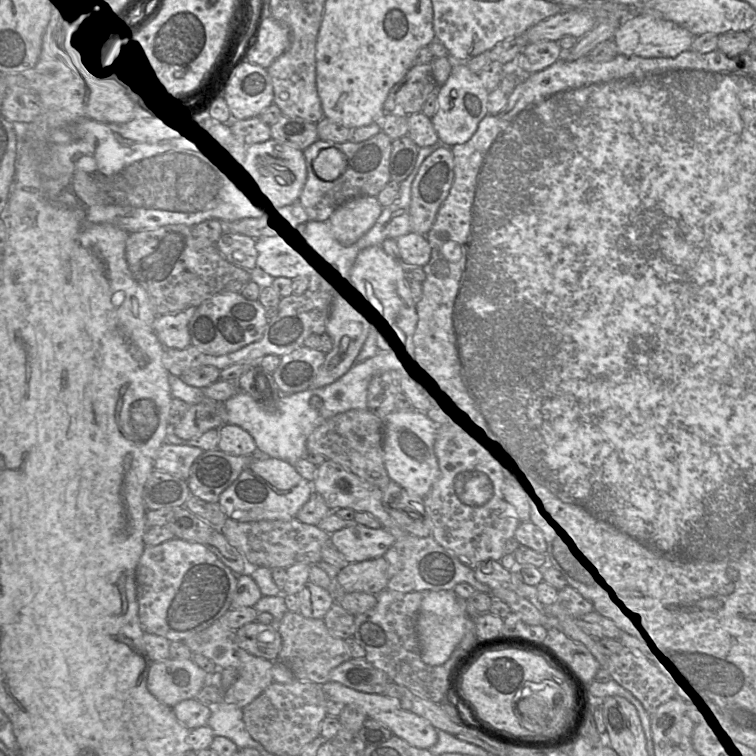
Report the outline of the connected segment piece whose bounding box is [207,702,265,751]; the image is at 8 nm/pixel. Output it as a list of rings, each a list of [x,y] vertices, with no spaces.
[[[221,702],[213,707],[207,725],[213,730],[215,736],[229,738],[238,749],[252,747],[265,751],[262,745],[255,741],[246,730],[242,708],[236,705]]]

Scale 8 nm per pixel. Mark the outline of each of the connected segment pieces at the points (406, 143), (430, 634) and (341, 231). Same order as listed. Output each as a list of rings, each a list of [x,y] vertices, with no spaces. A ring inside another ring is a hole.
[[[408,135],[392,141],[390,155],[391,180],[400,183],[408,177],[415,165],[418,150],[419,147]]]
[[[454,590],[418,591],[418,592],[424,592],[424,598],[421,601],[421,605],[420,605],[420,609],[419,609],[419,613],[418,613],[417,621],[416,621],[416,631],[417,631],[417,634],[418,634],[418,637],[419,637],[419,642],[420,642],[421,659],[422,659],[422,661],[426,665],[428,665],[430,667],[441,666],[450,658],[451,654],[453,653],[455,648],[459,645],[459,643],[463,639],[463,637],[466,634],[466,632],[473,628],[473,626],[474,626],[474,619],[471,618],[467,614],[467,611],[466,611],[466,601],[467,600],[463,599],[461,597],[457,597],[457,595],[455,594]]]
[[[361,196],[346,201],[329,219],[332,234],[344,245],[356,243],[374,226],[383,208],[377,196]]]

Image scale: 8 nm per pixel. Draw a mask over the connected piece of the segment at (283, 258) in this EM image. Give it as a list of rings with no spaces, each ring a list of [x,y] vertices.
[[[261,237],[254,241],[256,267],[275,278],[295,279],[305,273],[307,248],[290,240]]]

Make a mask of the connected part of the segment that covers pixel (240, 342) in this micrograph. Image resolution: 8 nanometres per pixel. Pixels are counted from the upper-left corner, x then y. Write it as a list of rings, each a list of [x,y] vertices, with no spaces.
[[[215,294],[191,311],[157,316],[153,329],[165,348],[182,350],[192,345],[205,354],[220,356],[235,352],[259,340],[267,323],[265,310],[240,294]]]

